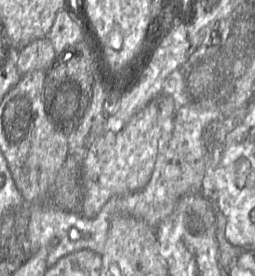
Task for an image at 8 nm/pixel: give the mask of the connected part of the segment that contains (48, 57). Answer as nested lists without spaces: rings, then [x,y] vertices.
[[[47,37],[37,39],[17,51],[18,72],[22,77],[32,71],[46,71],[53,64],[57,55]]]

